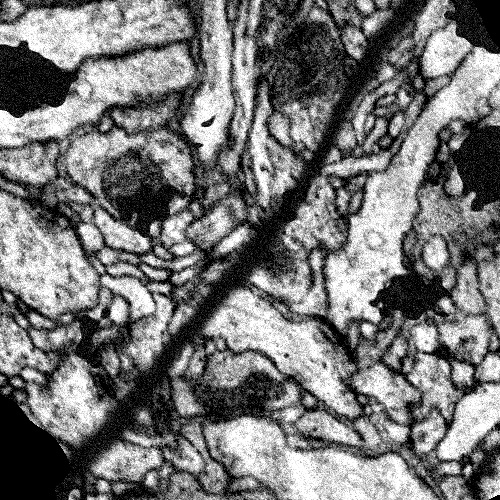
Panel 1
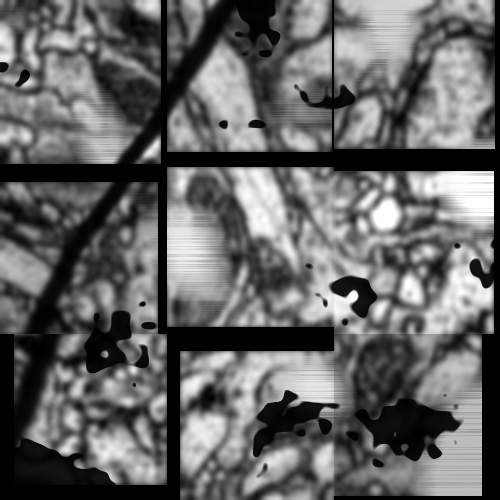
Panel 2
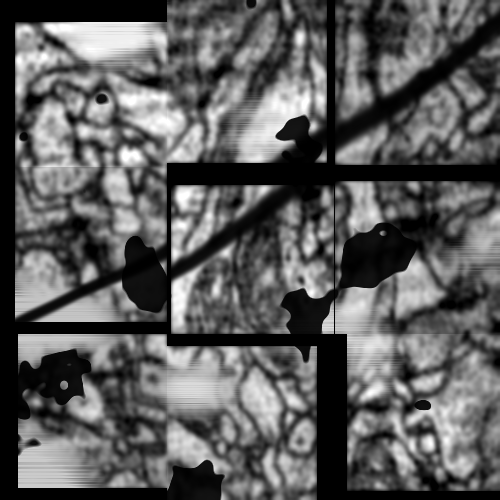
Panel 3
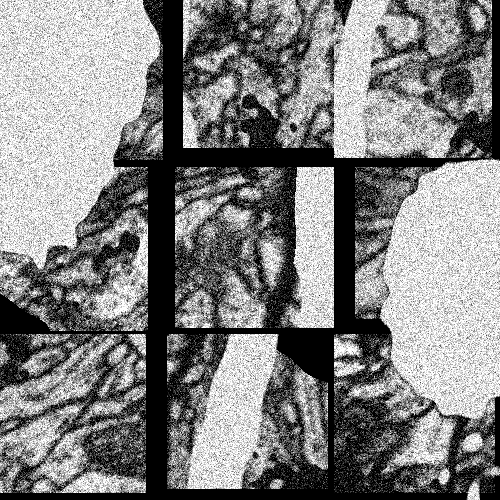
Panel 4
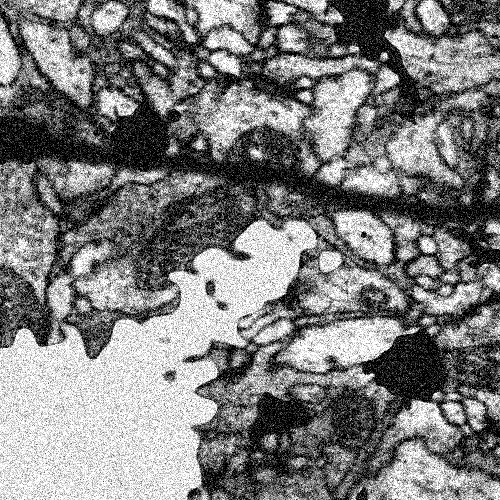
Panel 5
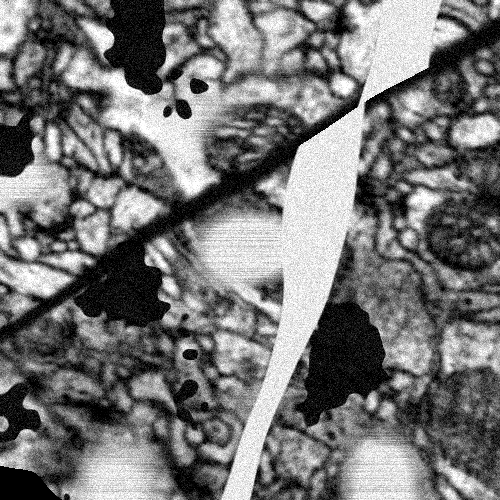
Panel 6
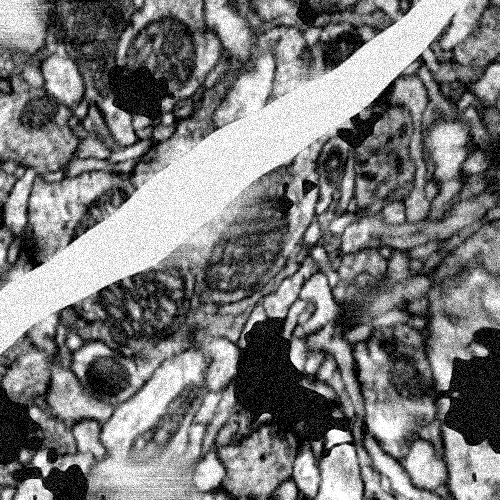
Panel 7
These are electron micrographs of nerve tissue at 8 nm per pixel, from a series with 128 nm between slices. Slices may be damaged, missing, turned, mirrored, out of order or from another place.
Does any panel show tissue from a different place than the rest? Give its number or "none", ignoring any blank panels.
none

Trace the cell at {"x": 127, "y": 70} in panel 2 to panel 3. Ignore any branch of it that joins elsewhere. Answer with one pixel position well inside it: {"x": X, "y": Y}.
{"x": 321, "y": 80}

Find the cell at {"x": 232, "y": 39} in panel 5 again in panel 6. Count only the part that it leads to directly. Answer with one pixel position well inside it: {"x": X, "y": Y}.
{"x": 331, "y": 58}

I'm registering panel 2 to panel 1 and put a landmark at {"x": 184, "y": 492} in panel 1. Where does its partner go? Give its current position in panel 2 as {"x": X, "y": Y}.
{"x": 381, "y": 454}

